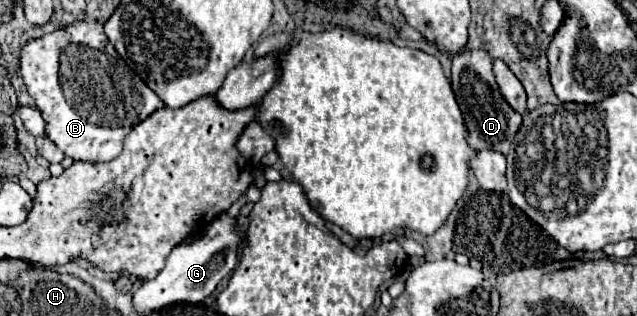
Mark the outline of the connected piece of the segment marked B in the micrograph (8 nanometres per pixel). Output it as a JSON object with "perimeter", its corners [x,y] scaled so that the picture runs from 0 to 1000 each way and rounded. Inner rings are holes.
{"perimeter":[[[119,66],[41,136],[31,231],[72,383],[72,427],[119,509],[173,509],[188,491],[195,434],[257,320],[188,187],[157,73]]]}

